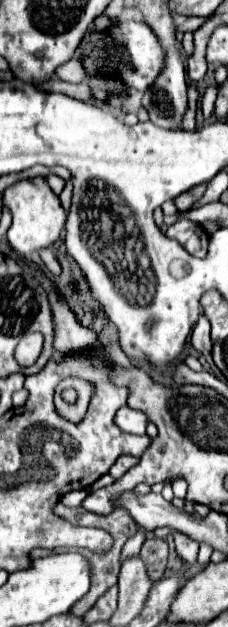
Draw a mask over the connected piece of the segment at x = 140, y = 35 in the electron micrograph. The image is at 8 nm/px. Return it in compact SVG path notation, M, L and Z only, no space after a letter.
M120 20L112 30L112 36L88 34L78 48L78 56L84 58L84 66L90 74L100 72L108 78L122 78L132 92L147 91L164 68L164 50L152 28L130 20Z

